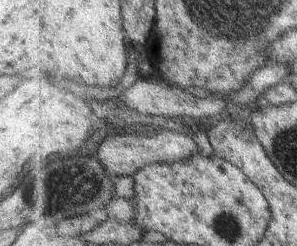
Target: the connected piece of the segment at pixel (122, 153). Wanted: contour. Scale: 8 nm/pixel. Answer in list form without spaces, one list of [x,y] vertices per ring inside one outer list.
[[[165,130],[159,135],[146,137],[143,131],[132,135],[118,135],[118,137],[106,137],[99,145],[97,158],[106,168],[112,181],[116,181],[118,176],[132,176],[140,171],[143,166],[158,162],[182,161],[198,153],[198,145],[194,141],[193,135],[174,130]]]

